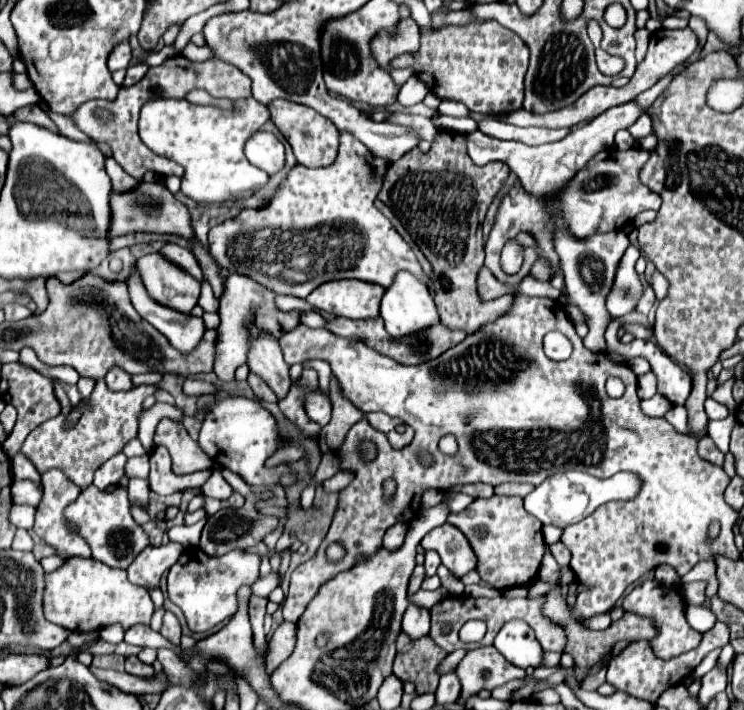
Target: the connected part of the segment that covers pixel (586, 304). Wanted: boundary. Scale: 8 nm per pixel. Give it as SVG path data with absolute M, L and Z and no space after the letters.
M563 224L557 228L555 250L561 258L561 270L565 274L565 302L569 306L577 306L585 314L589 332L583 338L583 344L591 352L606 352L607 350L605 338L603 338L605 328L609 324L609 312L605 308L605 300L613 288L617 266L627 246L629 246L629 238L625 232L609 232L609 234L591 236L589 240L573 240L571 236L565 234Z

